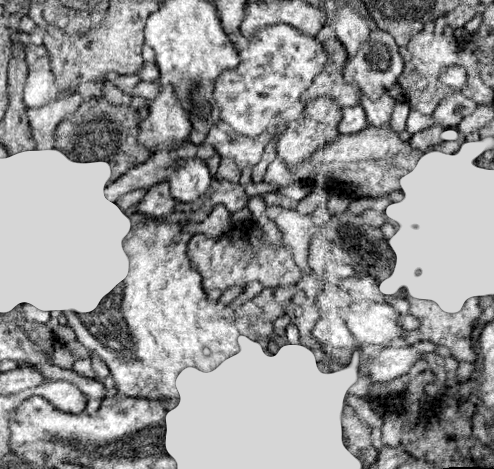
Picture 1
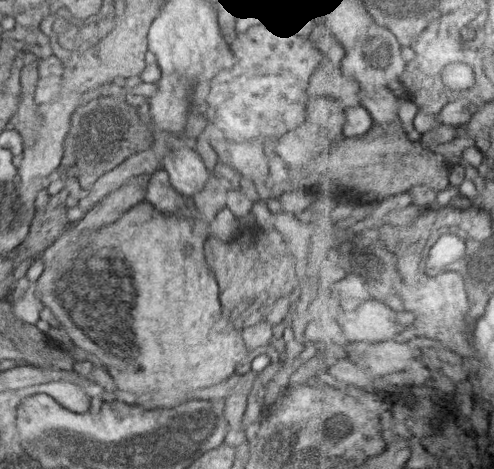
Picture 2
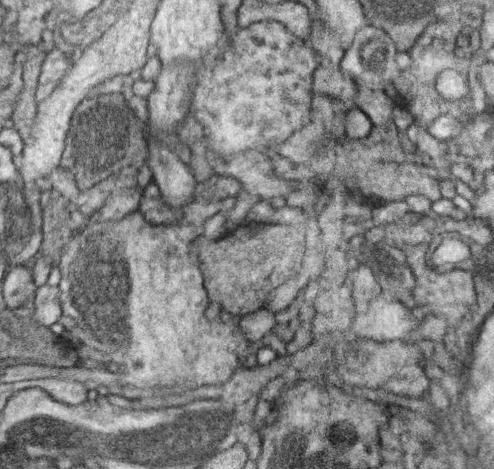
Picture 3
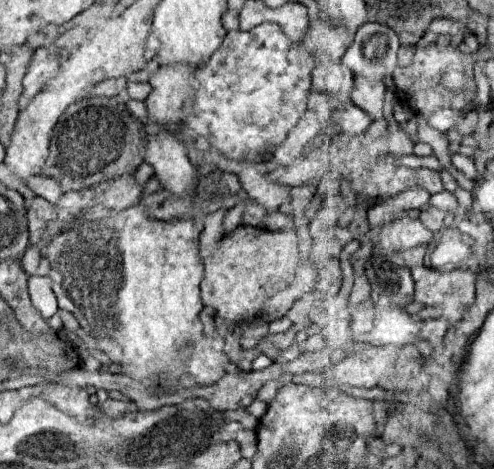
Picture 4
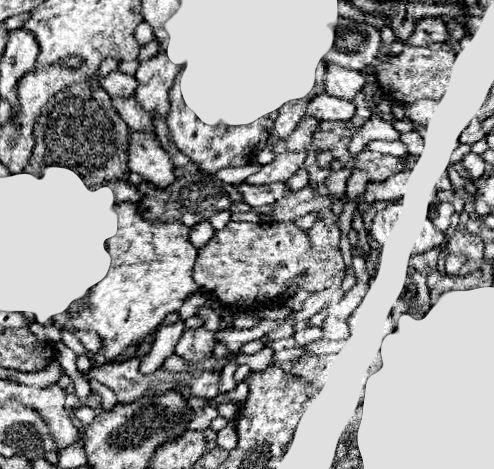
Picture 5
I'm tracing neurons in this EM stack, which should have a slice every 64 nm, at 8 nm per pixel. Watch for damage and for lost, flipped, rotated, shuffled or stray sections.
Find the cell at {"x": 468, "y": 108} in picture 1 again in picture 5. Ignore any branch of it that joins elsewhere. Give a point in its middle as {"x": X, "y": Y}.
{"x": 425, "y": 112}

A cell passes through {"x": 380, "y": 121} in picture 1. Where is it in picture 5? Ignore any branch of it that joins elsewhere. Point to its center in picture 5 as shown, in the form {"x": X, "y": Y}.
{"x": 343, "y": 84}

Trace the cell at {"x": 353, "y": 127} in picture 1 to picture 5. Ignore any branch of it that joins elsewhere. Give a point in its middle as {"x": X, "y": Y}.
{"x": 326, "y": 107}

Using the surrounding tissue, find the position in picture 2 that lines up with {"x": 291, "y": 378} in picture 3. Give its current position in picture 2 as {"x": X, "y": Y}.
{"x": 282, "y": 381}

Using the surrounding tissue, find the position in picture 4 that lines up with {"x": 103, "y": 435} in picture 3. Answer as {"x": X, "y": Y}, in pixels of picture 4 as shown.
{"x": 105, "y": 443}

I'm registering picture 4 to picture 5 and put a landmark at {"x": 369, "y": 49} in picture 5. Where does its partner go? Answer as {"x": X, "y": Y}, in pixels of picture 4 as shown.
{"x": 390, "y": 53}

